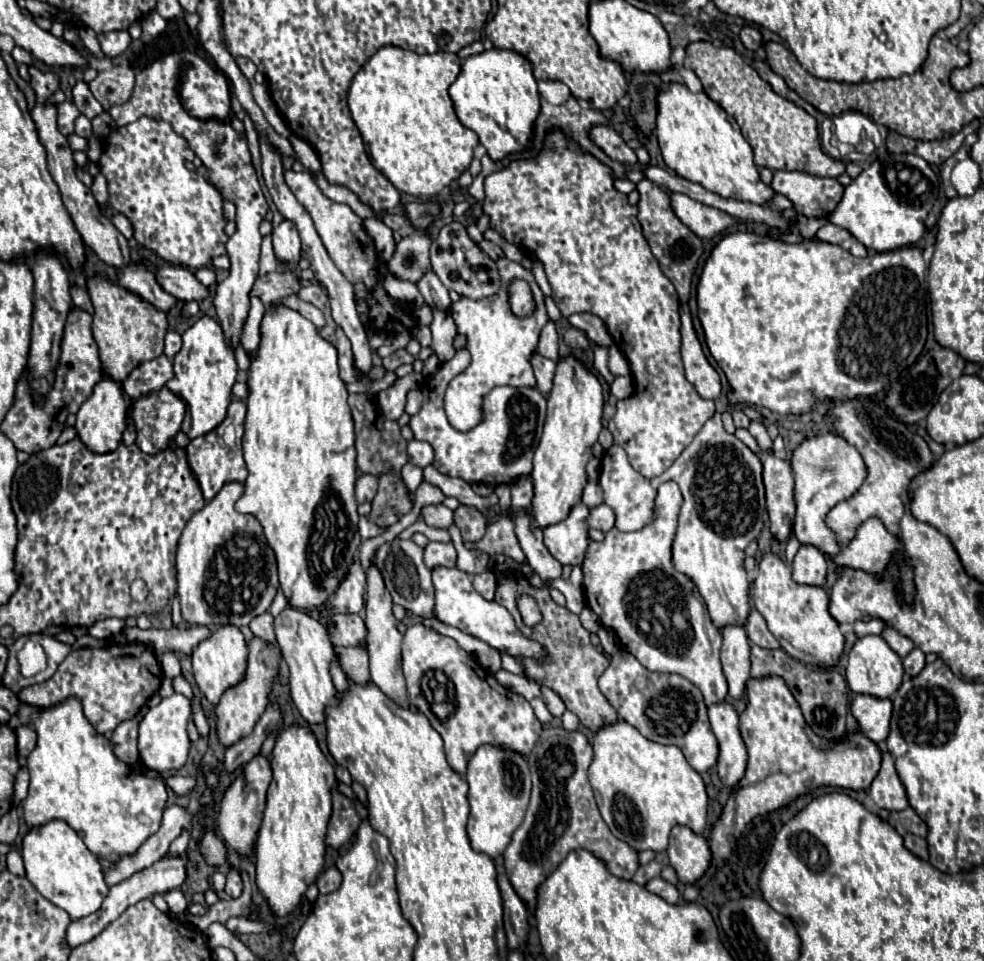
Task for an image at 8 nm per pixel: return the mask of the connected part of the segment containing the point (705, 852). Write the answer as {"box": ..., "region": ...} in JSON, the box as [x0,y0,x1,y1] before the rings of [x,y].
{"box":[666,826,712,884],"region":[[[674,826],[666,848],[670,866],[678,872],[682,884],[694,884],[710,866],[712,854],[702,834],[692,832],[688,826]]]}

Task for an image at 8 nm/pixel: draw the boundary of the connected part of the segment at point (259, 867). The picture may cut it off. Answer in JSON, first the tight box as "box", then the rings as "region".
{"box":[256,726,336,916],"region":[[[286,726],[278,732],[270,754],[272,782],[266,796],[266,810],[256,840],[256,884],[278,916],[298,908],[302,896],[324,866],[324,836],[332,814],[332,788],[336,786],[334,766],[322,754],[314,732],[308,726]]]}

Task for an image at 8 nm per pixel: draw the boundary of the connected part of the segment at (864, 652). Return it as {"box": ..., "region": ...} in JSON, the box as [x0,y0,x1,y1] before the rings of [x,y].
{"box":[846,636,904,696],"region":[[[862,636],[854,642],[850,654],[848,654],[848,668],[846,668],[846,682],[850,686],[850,690],[858,692],[858,694],[872,694],[872,696],[892,696],[898,686],[900,680],[904,676],[904,668],[902,668],[902,658],[888,646],[888,642],[882,636]]]}

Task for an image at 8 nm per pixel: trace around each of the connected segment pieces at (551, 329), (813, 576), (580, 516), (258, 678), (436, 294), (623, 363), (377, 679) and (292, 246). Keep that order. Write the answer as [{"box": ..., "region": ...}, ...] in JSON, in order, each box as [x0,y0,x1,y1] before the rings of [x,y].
[{"box":[538,320,558,360],"region":[[[548,320],[540,332],[540,342],[538,342],[538,352],[550,360],[558,360],[558,334],[556,334],[556,322]]]},{"box":[792,544,826,586],"region":[[[802,544],[800,550],[794,556],[794,564],[792,564],[792,576],[798,584],[812,584],[812,586],[824,586],[826,580],[826,558],[824,554],[810,546],[810,544]]]},{"box":[544,504,590,566],"region":[[[576,504],[564,520],[544,528],[544,546],[562,566],[576,566],[584,560],[584,552],[590,542],[584,516],[588,516],[588,506]]]},{"box":[216,636,282,746],"region":[[[256,636],[248,642],[248,666],[246,666],[244,678],[236,686],[230,686],[222,694],[222,698],[220,698],[218,706],[216,706],[218,738],[220,738],[220,742],[224,746],[232,746],[234,742],[248,736],[254,730],[258,718],[264,714],[264,710],[268,706],[268,696],[272,692],[280,660],[282,660],[282,654],[280,654],[278,646],[274,646],[270,642],[264,642],[264,640],[256,638]]]},{"box":[416,270,452,312],"region":[[[428,270],[418,282],[416,282],[420,294],[424,296],[424,302],[430,306],[430,308],[438,308],[442,312],[446,312],[452,304],[450,300],[450,294],[448,294],[448,288],[440,282],[440,278]]]},{"box":[608,346,630,374],"region":[[[610,346],[608,370],[610,370],[610,374],[626,374],[626,372],[630,372],[628,360],[626,360],[626,358],[624,358],[624,354],[620,352],[620,348],[616,348],[616,346]]]},{"box":[366,558,408,706],"region":[[[372,558],[372,564],[370,568],[366,570],[366,646],[368,646],[368,656],[370,656],[370,678],[372,682],[386,694],[386,696],[392,696],[392,700],[396,700],[398,704],[402,706],[408,706],[408,692],[406,692],[406,684],[404,684],[404,676],[402,676],[402,658],[400,658],[400,644],[402,644],[402,634],[398,632],[396,628],[396,618],[392,616],[392,596],[390,592],[386,590],[384,586],[384,580],[382,580],[382,572],[378,570],[378,566],[374,564],[374,558]]]},{"box":[272,220,300,264],"region":[[[282,220],[272,232],[272,240],[274,240],[274,252],[278,260],[284,260],[284,264],[298,264],[300,236],[294,222]]]}]

